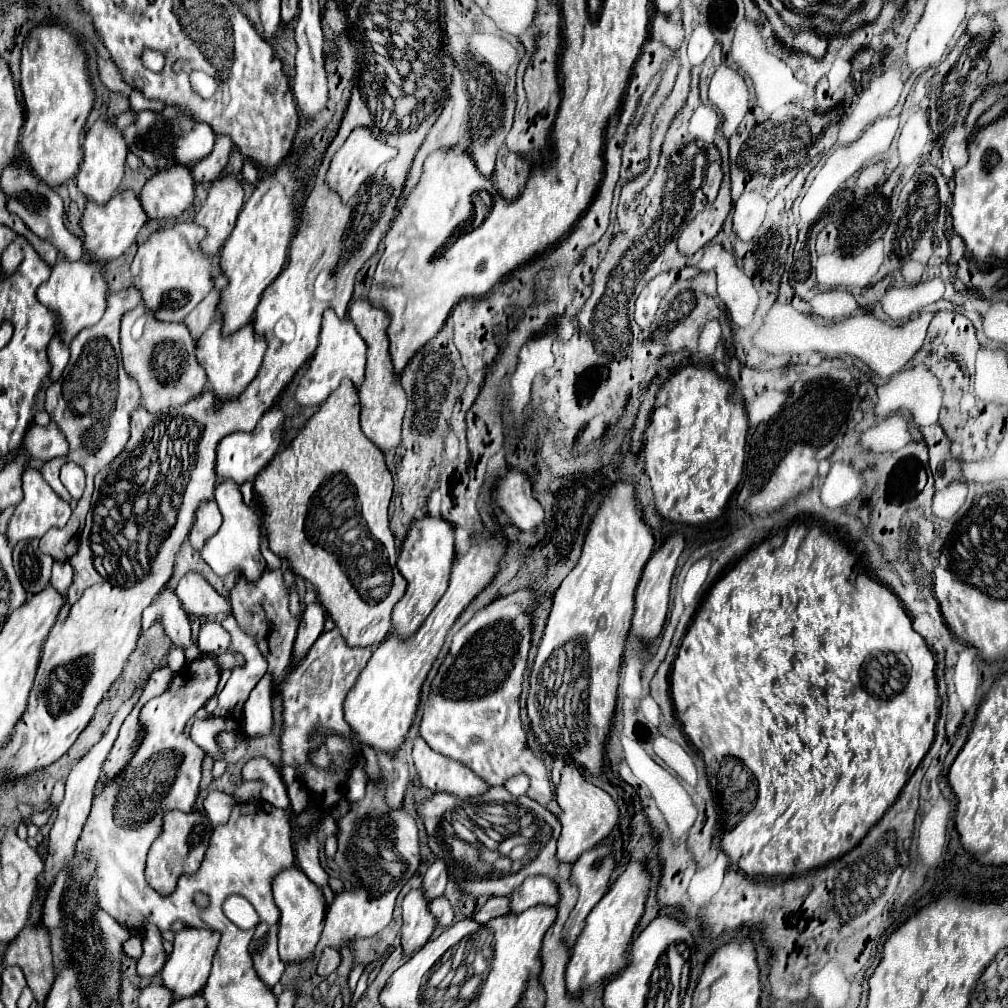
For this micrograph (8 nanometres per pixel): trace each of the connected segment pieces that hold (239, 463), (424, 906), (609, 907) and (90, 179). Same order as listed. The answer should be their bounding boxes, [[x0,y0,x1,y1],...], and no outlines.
[[215,408,283,484],[399,890,435,954],[567,862,649,996],[75,118,129,204]]

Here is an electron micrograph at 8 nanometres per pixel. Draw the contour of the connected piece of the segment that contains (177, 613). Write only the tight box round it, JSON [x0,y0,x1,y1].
[143,588,193,648]

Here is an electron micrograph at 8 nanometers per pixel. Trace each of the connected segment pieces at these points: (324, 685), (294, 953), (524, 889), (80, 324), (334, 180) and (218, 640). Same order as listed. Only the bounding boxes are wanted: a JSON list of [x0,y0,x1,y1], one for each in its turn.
[[231,570,373,810],[273,866,327,962],[511,876,559,914],[37,262,107,346],[327,128,395,202],[197,622,229,656]]

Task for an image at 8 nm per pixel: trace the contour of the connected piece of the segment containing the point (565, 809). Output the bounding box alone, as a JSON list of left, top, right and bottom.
[555,766,619,864]

